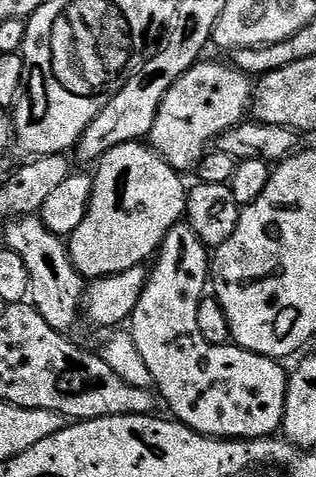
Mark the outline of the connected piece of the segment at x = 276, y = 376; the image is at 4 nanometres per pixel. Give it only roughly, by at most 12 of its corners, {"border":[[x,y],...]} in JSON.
{"border":[[168,230],[128,321],[177,423],[281,429],[288,372],[196,326],[212,256]]}

